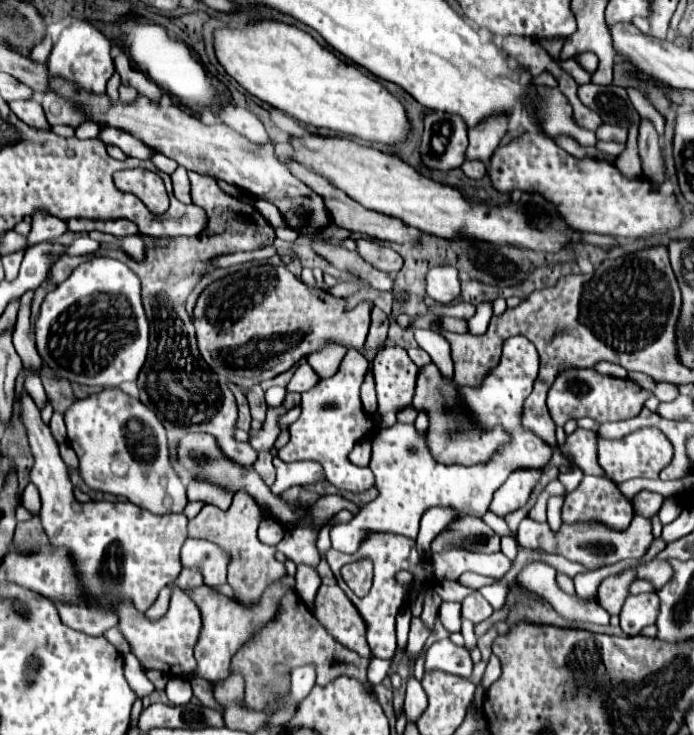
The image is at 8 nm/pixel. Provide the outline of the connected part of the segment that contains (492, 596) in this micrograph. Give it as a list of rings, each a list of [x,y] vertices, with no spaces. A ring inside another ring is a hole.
[[[508,573],[504,579],[500,579],[498,583],[490,585],[490,587],[482,587],[480,593],[488,599],[488,603],[494,607],[494,609],[500,609],[504,605],[504,599],[506,599],[506,591],[508,591],[508,583],[514,581],[514,575],[516,573]]]

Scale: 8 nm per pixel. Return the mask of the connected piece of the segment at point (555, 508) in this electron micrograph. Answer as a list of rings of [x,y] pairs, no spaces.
[[[565,496],[551,497],[547,504],[547,522],[553,531],[558,531],[562,525],[561,509]]]

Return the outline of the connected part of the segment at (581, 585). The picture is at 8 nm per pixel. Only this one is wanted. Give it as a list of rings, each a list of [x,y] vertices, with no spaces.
[[[624,559],[616,565],[608,565],[604,569],[596,569],[596,571],[588,571],[588,573],[580,573],[574,577],[574,587],[576,587],[576,593],[580,597],[586,597],[586,599],[594,599],[594,593],[598,591],[598,585],[604,577],[612,575],[612,573],[618,573],[622,569],[628,569],[630,563],[636,563],[636,559]]]

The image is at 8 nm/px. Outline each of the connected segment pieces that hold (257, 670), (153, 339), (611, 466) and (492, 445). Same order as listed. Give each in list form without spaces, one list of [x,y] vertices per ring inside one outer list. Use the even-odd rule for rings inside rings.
[[[286,593],[286,597],[282,599],[282,605],[280,605],[276,617],[274,617],[246,647],[242,647],[242,649],[236,653],[234,669],[240,669],[240,671],[244,673],[244,677],[246,677],[246,687],[248,687],[250,703],[252,703],[252,699],[256,699],[256,695],[262,695],[262,705],[246,705],[246,707],[248,707],[248,709],[264,711],[266,705],[268,705],[268,701],[274,701],[276,695],[280,693],[280,689],[286,691],[286,685],[290,685],[290,683],[286,683],[286,681],[290,681],[286,673],[290,673],[290,671],[296,669],[296,667],[308,665],[308,663],[316,665],[316,683],[318,683],[318,685],[326,685],[326,683],[330,683],[330,681],[334,681],[334,679],[338,679],[338,677],[352,677],[352,679],[360,681],[366,689],[372,689],[372,685],[370,685],[370,681],[368,681],[368,675],[366,675],[368,665],[370,665],[370,659],[360,657],[356,651],[350,651],[348,647],[340,645],[330,633],[326,633],[324,625],[308,611],[308,607],[302,603],[302,599],[300,599],[296,593]],[[276,665],[284,665],[288,671],[286,671],[286,673],[278,673],[278,671],[276,671]]]
[[[188,171],[192,185],[192,203],[200,205],[210,221],[202,237],[176,237],[170,249],[146,249],[142,263],[124,257],[124,253],[112,255],[124,261],[142,281],[142,301],[150,321],[150,353],[138,377],[140,401],[146,403],[164,425],[166,431],[184,435],[188,431],[202,431],[216,437],[216,443],[226,459],[236,465],[252,465],[256,453],[250,443],[240,443],[232,437],[236,421],[236,401],[226,381],[222,381],[200,357],[194,337],[194,325],[184,309],[184,301],[202,273],[210,269],[208,261],[220,253],[252,251],[274,243],[272,225],[260,217],[254,205],[226,195],[212,177]]]
[[[656,427],[636,429],[634,433],[626,435],[620,441],[608,441],[598,437],[598,463],[612,481],[628,481],[634,477],[658,479],[660,469],[670,461],[670,457],[672,457],[672,445],[666,439],[666,435]]]
[[[434,363],[420,367],[412,407],[428,415],[430,427],[428,427],[426,441],[432,457],[440,463],[446,463],[446,465],[486,463],[500,447],[510,443],[510,433],[506,433],[502,425],[484,427],[472,417],[470,409],[464,405],[464,399],[460,397],[460,391],[454,379],[446,379]]]

